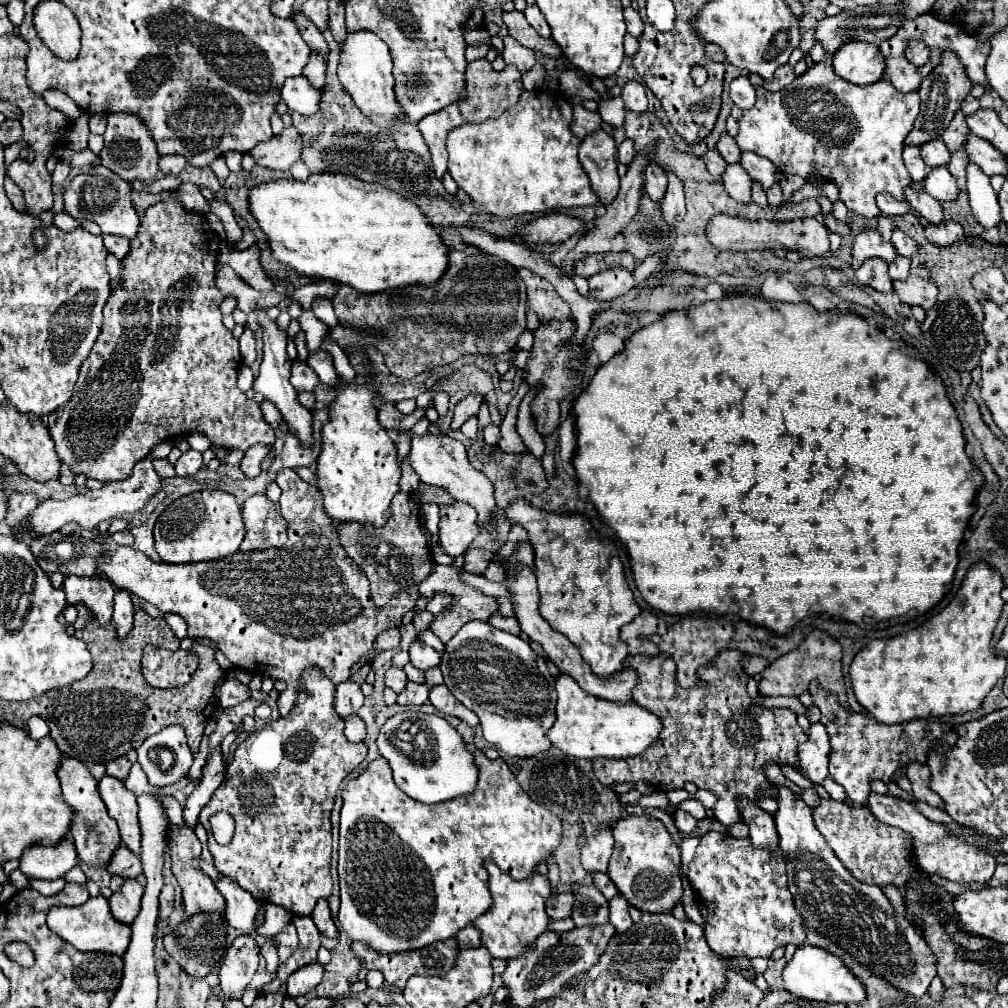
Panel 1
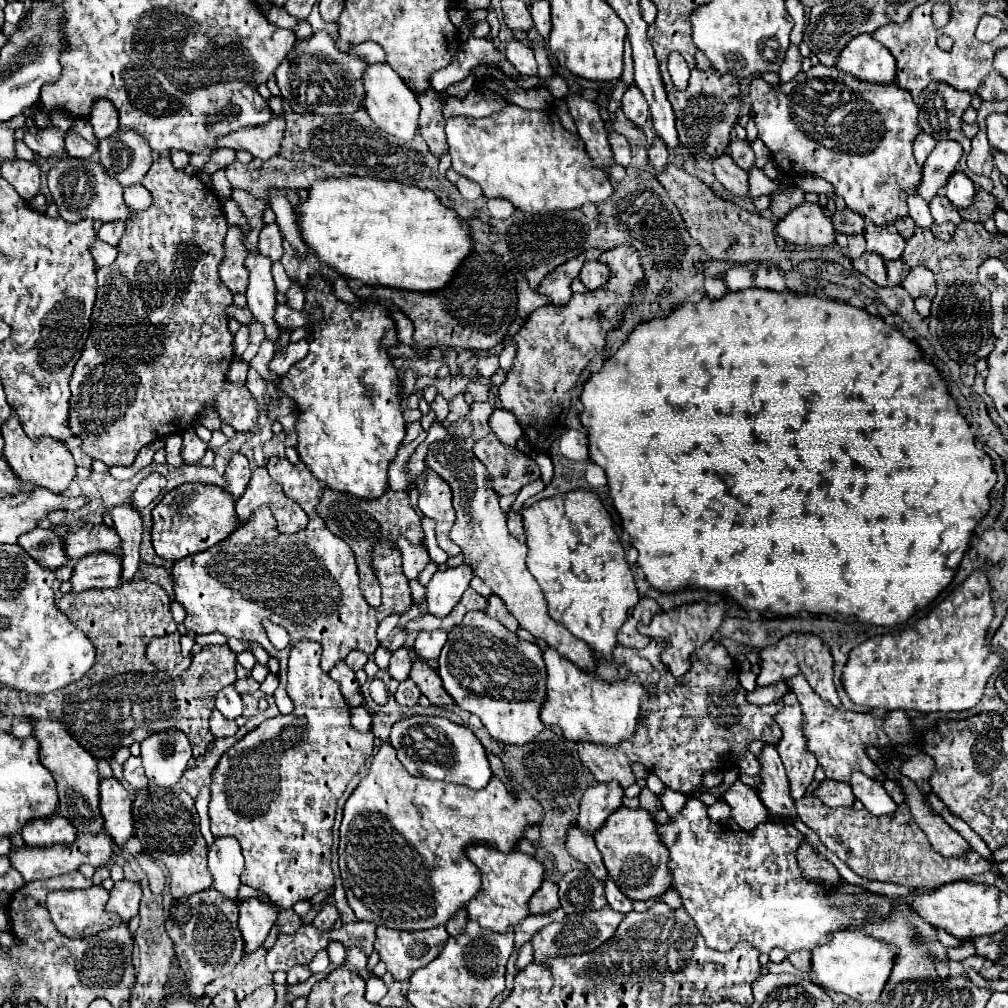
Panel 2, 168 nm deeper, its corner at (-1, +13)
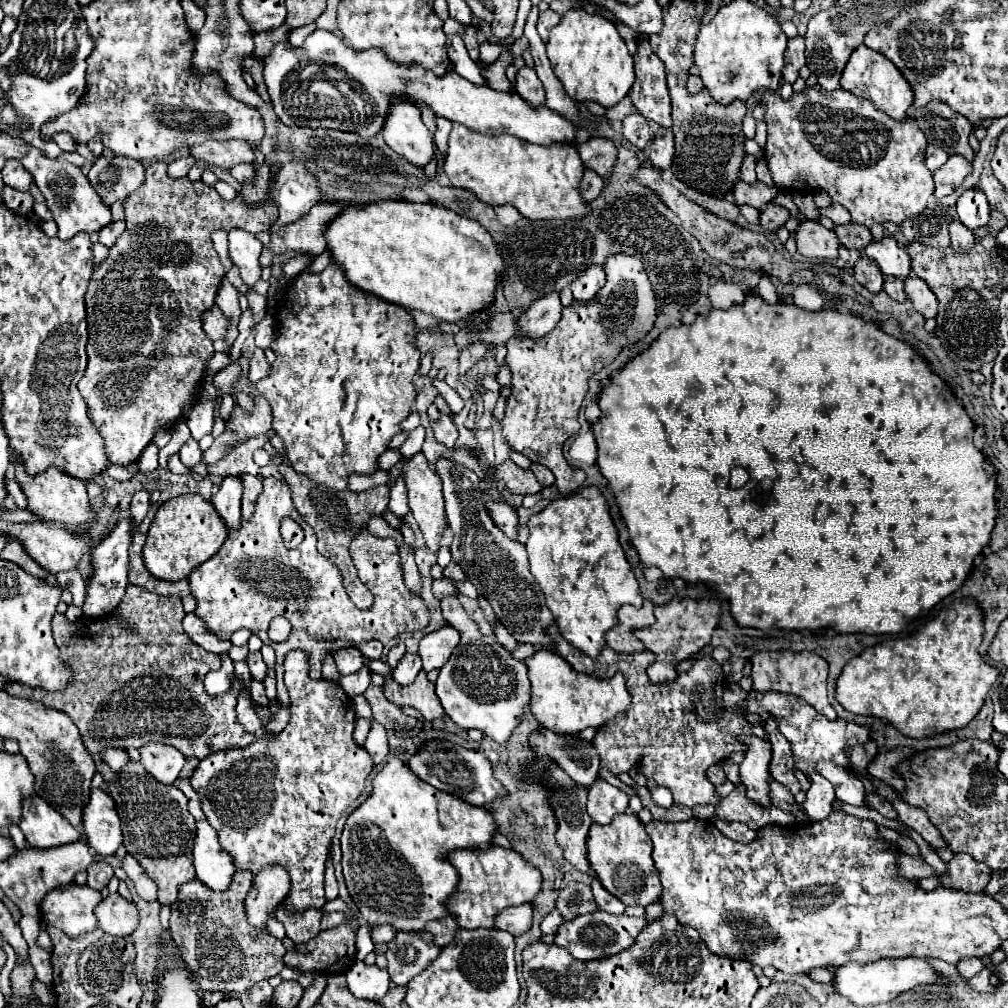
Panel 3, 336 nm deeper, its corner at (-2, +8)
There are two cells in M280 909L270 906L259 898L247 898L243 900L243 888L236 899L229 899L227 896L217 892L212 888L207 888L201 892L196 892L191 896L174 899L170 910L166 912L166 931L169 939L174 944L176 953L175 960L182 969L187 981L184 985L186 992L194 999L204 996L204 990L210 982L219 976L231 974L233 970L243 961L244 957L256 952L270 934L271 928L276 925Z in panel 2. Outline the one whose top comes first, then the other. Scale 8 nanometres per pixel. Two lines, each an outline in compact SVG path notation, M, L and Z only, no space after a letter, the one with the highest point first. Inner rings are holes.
M212 887L174 899L170 910L166 912L167 935L174 944L176 963L187 979L184 988L189 988L185 990L194 999L203 997L207 984L219 976L231 974L247 956L238 925L239 903L242 900L243 888L236 899L229 899Z
M247 898L239 903L239 929L245 942L246 955L256 952L276 925L280 909L270 906L259 898Z

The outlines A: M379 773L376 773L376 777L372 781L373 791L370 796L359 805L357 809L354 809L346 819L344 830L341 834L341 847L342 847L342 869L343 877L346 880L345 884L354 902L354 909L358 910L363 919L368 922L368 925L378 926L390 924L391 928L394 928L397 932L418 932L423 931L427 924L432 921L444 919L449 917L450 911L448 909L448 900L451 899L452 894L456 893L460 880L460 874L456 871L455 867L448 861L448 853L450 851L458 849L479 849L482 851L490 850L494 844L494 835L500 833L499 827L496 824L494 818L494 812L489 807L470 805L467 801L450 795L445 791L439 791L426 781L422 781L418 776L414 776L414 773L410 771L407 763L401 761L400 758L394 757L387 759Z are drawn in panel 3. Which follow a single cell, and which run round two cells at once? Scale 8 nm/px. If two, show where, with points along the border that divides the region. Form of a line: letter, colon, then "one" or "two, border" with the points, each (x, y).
A: one

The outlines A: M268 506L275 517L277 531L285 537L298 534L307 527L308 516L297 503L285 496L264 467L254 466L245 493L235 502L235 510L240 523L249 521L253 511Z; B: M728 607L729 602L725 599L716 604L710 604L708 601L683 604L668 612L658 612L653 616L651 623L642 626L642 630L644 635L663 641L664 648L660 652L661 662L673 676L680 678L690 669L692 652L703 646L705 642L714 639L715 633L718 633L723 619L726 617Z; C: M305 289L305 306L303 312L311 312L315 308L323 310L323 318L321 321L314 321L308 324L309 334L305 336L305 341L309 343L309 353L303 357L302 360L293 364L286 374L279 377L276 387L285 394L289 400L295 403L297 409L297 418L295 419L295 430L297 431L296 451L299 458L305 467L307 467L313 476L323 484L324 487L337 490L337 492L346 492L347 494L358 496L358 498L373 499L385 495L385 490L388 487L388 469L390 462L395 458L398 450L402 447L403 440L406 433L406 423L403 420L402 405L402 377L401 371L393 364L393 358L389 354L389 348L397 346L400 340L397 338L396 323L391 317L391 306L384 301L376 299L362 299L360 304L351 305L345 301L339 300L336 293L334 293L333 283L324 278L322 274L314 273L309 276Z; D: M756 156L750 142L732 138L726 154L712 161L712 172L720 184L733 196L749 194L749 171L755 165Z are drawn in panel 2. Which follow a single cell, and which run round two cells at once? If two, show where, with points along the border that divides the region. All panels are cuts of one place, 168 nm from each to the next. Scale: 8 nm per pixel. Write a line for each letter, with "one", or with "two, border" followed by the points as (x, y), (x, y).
A: one
B: one
C: one
D: two, border (727, 151), (731, 159), (747, 173)

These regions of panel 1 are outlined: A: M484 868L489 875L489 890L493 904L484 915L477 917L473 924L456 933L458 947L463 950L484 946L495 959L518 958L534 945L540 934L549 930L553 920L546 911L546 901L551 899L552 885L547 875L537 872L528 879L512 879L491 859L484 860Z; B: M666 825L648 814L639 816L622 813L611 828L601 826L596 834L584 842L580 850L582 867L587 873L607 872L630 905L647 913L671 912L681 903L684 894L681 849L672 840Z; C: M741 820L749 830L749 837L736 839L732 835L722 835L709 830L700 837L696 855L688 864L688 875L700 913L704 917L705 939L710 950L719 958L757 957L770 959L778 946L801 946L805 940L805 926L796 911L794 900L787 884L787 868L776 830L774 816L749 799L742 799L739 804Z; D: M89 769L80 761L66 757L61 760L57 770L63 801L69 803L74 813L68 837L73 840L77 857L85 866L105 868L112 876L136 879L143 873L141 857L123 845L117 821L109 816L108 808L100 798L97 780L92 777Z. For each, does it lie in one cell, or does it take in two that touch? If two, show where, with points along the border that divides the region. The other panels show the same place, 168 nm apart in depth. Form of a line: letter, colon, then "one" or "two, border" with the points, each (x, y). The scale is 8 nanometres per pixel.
A: two, border (472, 925), (479, 930), (480, 942), (483, 945)
B: two, border (611, 828), (613, 845), (606, 867), (607, 871)
C: two, border (749, 837), (748, 840), (754, 846), (771, 849), (777, 847)
D: two, border (122, 844), (114, 851), (105, 868)

